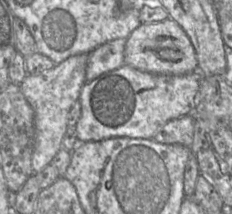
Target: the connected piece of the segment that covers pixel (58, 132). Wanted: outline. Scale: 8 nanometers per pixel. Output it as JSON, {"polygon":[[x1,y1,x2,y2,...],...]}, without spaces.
{"polygon":[[89,54,71,56,38,75,26,75,20,84,21,92,34,111,34,151,31,164,34,173,39,173,51,164,58,151,63,148,62,140,68,128,70,109,79,100,86,83,86,66]]}

